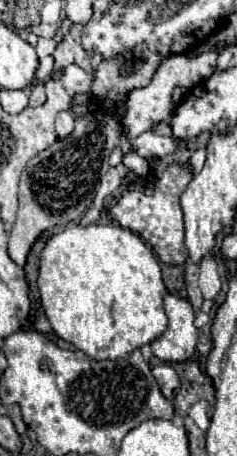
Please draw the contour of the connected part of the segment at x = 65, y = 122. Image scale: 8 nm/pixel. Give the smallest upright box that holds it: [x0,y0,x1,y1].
[56,112,74,138]

